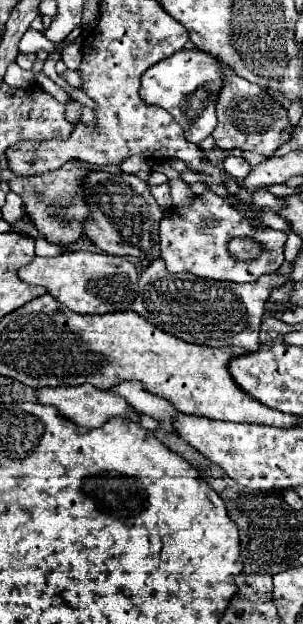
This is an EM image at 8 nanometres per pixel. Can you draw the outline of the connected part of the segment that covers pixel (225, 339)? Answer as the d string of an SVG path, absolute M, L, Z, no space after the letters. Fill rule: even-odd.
M153 260L139 278L139 288L131 310L161 328L163 332L191 344L213 348L239 346L245 352L259 350L259 328L263 322L265 300L273 286L281 286L283 278L267 274L249 284L219 282L197 278L191 274L171 274L163 260Z

